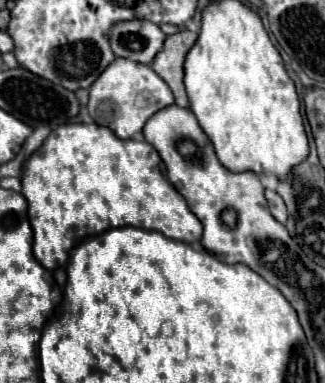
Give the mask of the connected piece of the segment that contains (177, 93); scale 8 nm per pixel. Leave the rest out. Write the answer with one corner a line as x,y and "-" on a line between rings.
182,29
174,35
168,35
164,41
164,47
158,51
158,55
152,61
152,69
168,83
168,87
172,89
174,97
176,97
176,105
180,107
188,107
188,97
186,97
186,89
184,89
184,57
186,51
194,45
194,39
198,35

